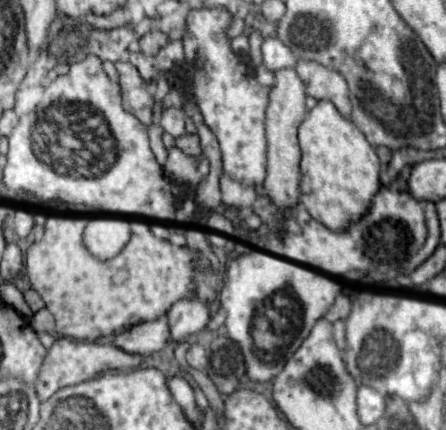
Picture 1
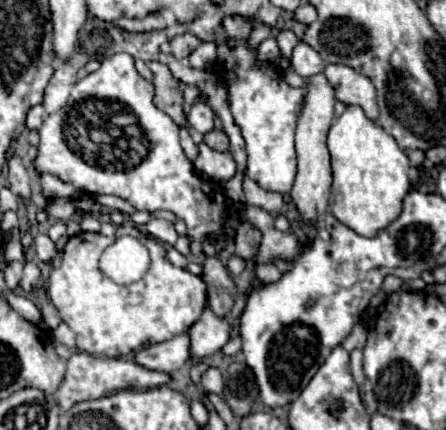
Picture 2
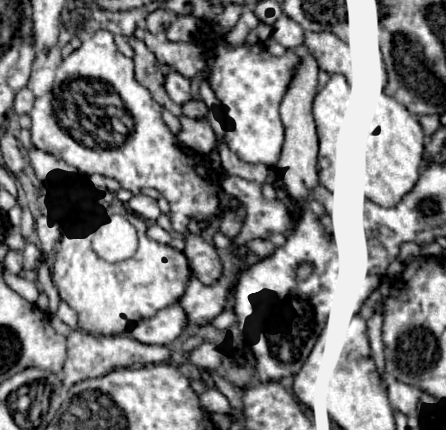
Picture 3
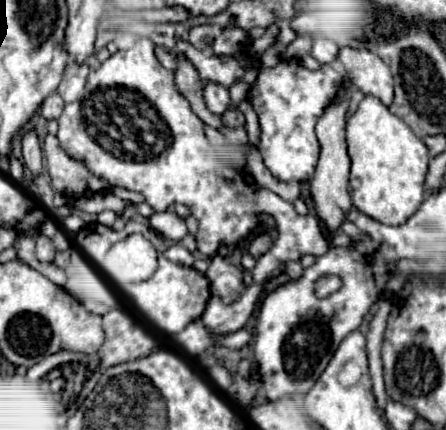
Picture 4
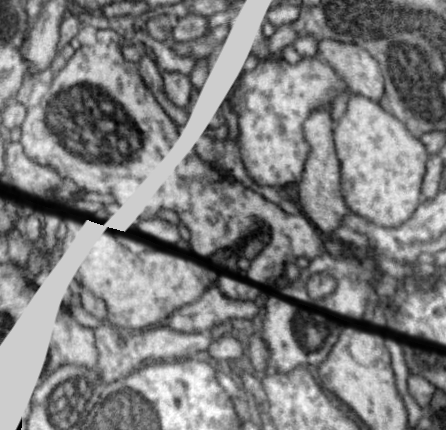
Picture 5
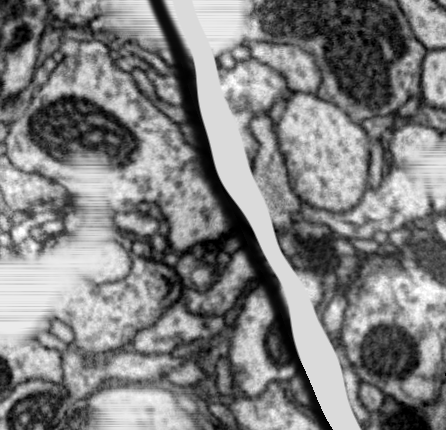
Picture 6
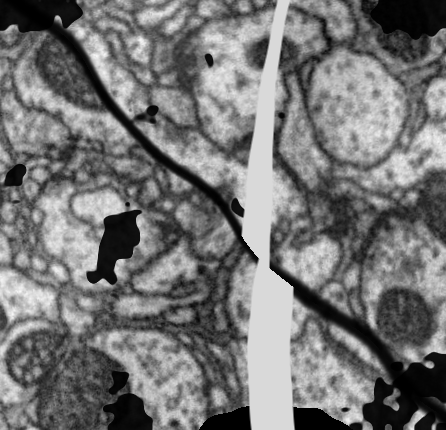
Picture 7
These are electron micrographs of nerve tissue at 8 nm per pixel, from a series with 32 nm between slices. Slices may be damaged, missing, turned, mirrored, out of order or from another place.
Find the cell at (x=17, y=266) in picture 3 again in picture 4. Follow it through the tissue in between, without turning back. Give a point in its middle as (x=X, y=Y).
(x=45, y=251)

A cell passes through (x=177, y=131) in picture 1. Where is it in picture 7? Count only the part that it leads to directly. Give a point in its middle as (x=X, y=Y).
(x=138, y=45)

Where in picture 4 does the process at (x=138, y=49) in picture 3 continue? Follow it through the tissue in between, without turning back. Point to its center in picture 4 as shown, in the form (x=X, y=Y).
(x=188, y=83)

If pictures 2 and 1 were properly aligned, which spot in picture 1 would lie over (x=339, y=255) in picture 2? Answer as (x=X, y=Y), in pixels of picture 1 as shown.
(x=314, y=252)

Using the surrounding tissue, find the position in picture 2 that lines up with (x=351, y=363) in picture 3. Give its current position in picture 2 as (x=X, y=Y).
(x=334, y=394)

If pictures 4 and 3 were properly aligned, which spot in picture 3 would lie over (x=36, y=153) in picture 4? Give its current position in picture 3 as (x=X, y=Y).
(x=14, y=148)

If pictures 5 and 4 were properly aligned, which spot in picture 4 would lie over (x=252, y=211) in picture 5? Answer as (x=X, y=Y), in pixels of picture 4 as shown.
(x=265, y=210)

